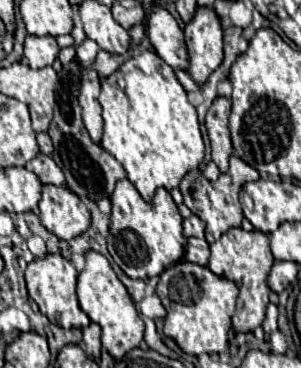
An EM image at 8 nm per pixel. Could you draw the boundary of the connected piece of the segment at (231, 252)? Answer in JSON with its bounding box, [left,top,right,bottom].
[208,228,274,332]

